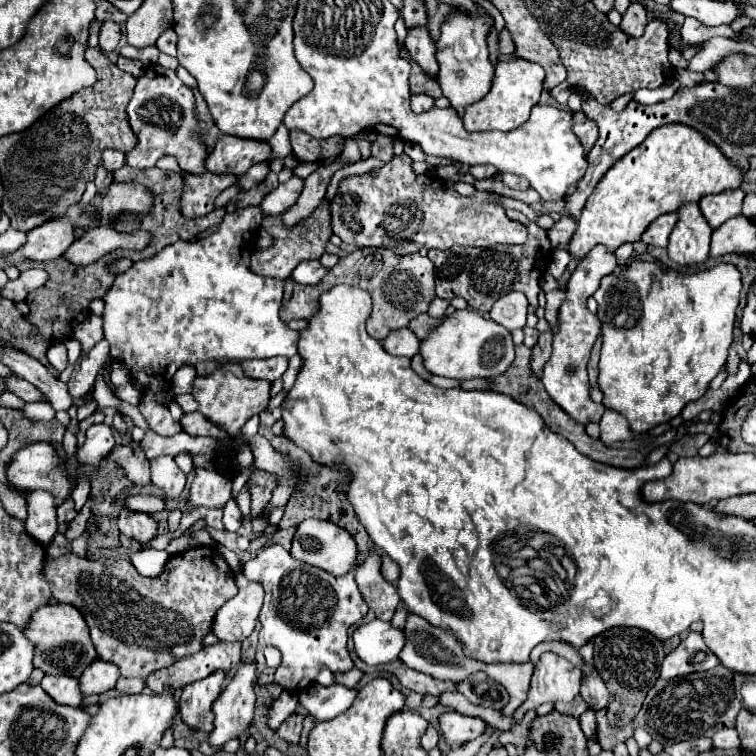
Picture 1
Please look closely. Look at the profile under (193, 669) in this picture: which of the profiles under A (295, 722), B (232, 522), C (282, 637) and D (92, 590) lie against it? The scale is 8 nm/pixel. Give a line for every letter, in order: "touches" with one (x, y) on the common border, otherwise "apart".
A: apart
B: apart
C: apart
D: touches (175, 662)

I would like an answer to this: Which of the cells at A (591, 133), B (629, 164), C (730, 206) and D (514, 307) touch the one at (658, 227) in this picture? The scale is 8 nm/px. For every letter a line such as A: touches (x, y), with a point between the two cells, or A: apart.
A: apart
B: touches (655, 219)
C: apart
D: apart

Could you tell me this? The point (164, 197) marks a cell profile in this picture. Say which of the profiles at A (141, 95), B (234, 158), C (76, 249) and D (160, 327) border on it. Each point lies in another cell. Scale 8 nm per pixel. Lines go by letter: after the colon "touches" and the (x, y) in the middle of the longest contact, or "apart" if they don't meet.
A: touches (139, 168)
B: apart
C: touches (139, 229)
D: touches (172, 244)

